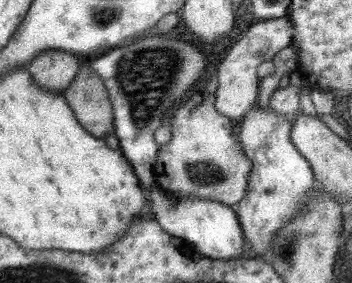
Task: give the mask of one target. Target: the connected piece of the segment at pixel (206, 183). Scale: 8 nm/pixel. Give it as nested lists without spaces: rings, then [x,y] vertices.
[[[200,89],[190,92],[188,99],[168,111],[170,141],[158,146],[153,181],[170,195],[200,198],[235,207],[247,191],[251,163],[242,154],[229,119],[215,110],[214,102],[214,95]]]

